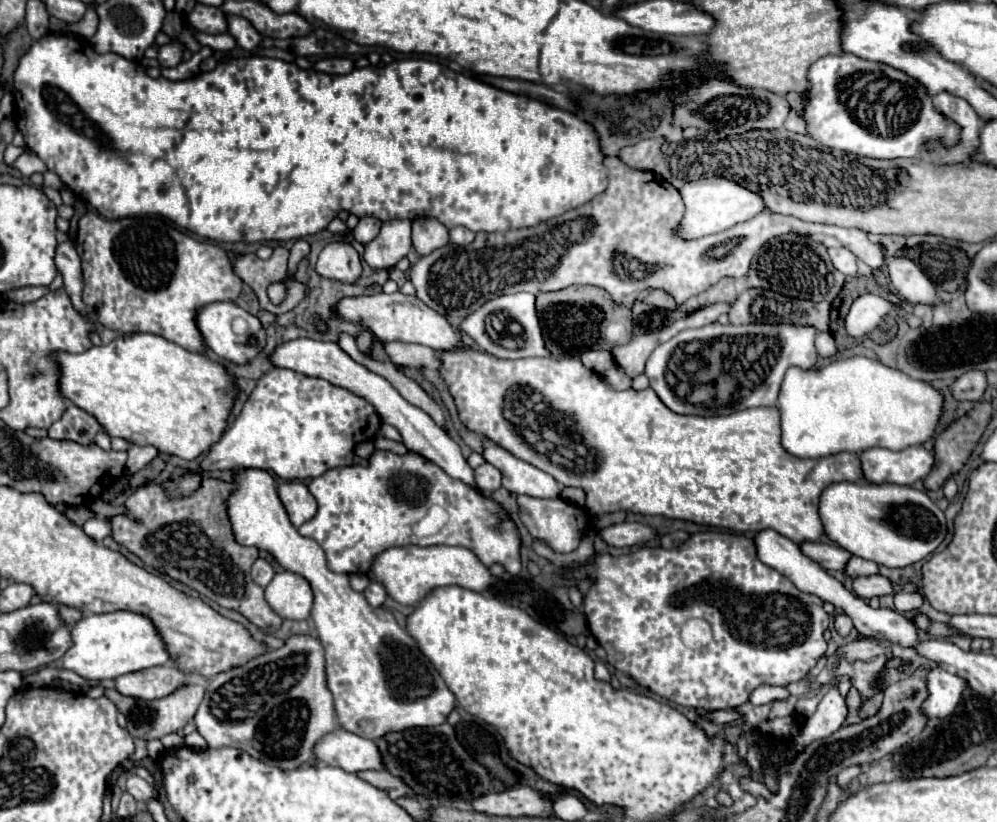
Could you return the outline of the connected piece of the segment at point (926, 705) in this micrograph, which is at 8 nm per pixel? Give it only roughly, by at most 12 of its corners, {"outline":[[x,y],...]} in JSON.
{"outline":[[933,666],[927,672],[927,718],[947,718],[967,682]]}

